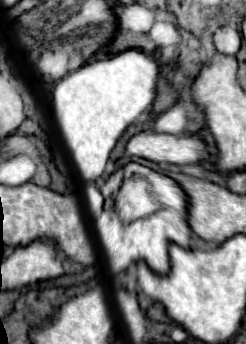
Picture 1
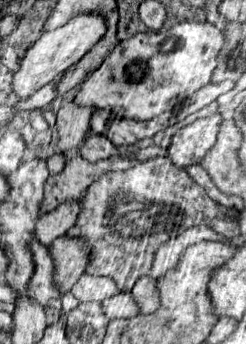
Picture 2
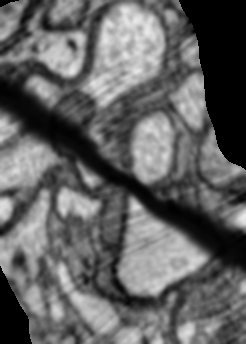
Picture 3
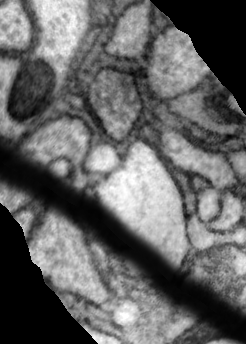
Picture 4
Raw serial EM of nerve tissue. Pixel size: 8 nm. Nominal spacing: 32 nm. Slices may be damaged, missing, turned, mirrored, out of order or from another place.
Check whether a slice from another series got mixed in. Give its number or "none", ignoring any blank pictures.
2

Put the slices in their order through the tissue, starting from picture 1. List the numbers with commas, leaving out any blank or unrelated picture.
1, 4, 3

